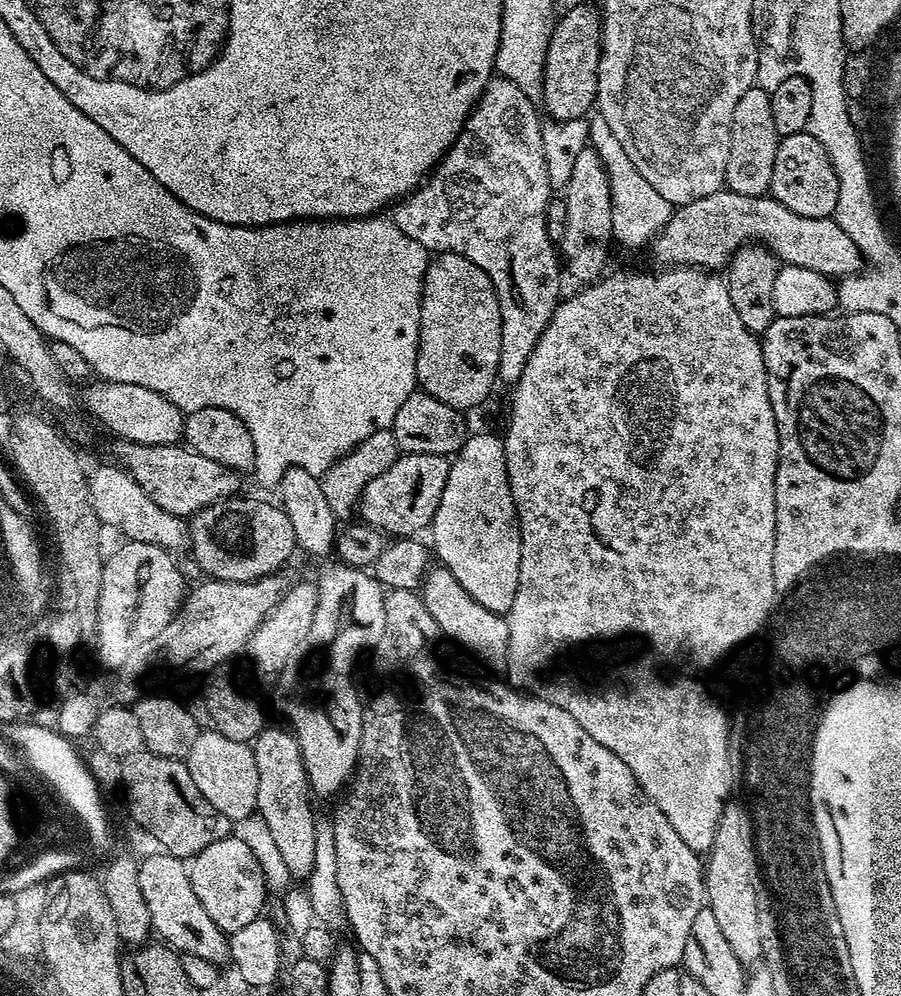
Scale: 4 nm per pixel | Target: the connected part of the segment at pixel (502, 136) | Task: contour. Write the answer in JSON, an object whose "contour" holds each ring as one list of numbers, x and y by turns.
{"contour":[[503,78,489,80,484,87,484,92,480,95,480,99,472,107,472,113,464,119,464,125,460,128,460,133,456,135,456,141,440,157,440,163,431,169,430,179,421,183,415,190,408,192,403,198,397,199,390,208,390,211,392,211,390,212,390,219,398,226,398,230,402,230,402,234,406,234,406,238,414,238,414,242,418,242,432,254,441,252,462,254,462,258,474,262,474,266,478,266,478,270,482,270,490,278,492,288,496,291,496,301,500,307,500,357,498,358,496,374,499,383,501,385,508,384,507,386,514,386,518,382,518,378,526,364,526,358,532,353,538,338,544,332,544,328,547,326,552,317,552,312,562,296,562,293,560,293,560,272,562,276,562,268,558,263,558,248,548,237,545,222,545,213,548,211,549,201,553,199,554,189,550,178,547,177,545,155,543,154,544,124,539,115,541,116,541,113,538,111,537,101,531,100,525,92,518,90,518,86,514,86,514,82]]}

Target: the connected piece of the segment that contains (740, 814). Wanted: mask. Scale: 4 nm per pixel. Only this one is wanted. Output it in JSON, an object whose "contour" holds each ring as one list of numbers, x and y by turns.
{"contour":[[729,802,722,810,714,830,712,848,706,854,704,868,704,894,706,906,714,910,714,918,730,942,734,954,738,954,741,964,751,966,763,957,764,928,760,925,760,896,756,891,762,888,758,879,758,857,754,839,753,820,747,807]]}

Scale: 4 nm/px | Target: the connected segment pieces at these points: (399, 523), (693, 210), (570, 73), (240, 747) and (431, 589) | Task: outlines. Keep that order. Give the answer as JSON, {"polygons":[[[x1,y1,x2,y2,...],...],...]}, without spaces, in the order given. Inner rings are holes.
{"polygons":[[[405,452,400,455,390,466,390,470,382,470,378,478,374,478,366,486,366,490,360,495,358,516,363,523,370,527,380,528,392,538,412,538,429,527,438,510,438,502,442,502,442,490,446,490,446,478,450,467,449,457,438,454,418,454,417,452]],[[727,190,706,194,706,198,698,198,689,204,679,205,658,234,651,237,650,245,652,244,653,254,661,260,661,265,720,270,727,265,730,254,740,245,756,241,763,244,777,261,802,266,806,270,820,272,829,278,851,276,862,264,862,257,860,251,856,249,856,243,850,238,850,234,846,234,846,230,842,230,842,226,836,224,835,219,802,218,802,214,794,214,794,210,786,210,786,206,782,206,782,202,773,200,771,195,747,196]],[[576,4,557,19,552,27,552,41,546,50,542,108,552,120,587,117,593,111,598,90,598,62,600,61,600,29,602,16,588,4]],[[213,728,199,731,186,757,188,773,199,792,232,821,253,815,257,802,258,768,251,745,231,741]],[[434,566,425,573,421,581,420,597,446,638,448,636,464,646,496,672,502,671,510,664,510,632,507,617,487,610,480,602,475,602,448,568]]]}

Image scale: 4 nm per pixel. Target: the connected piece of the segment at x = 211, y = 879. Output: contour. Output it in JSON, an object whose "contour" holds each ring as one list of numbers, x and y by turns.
{"contour":[[235,838,219,840,206,850,199,852,197,856,191,857,187,865,190,886,194,888,194,894,202,902,202,906,214,918,214,926,218,926,226,934,242,930,248,920,257,919,261,915,260,904,252,900,247,904,240,895,244,888,248,892,256,892,265,887,264,875,258,866,258,858,246,846,246,842]]}

